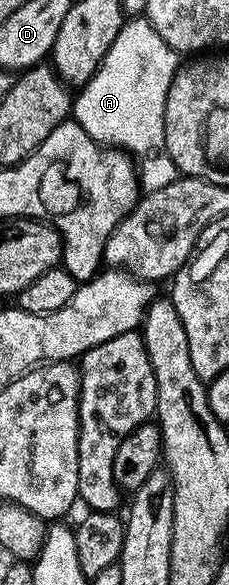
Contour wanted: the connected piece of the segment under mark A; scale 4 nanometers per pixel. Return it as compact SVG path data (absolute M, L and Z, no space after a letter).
M145 17L123 21L122 31L108 48L100 68L72 102L72 118L88 136L106 147L121 148L136 159L138 181L143 191L165 188L179 177L164 136L164 104L168 88L180 65L179 55L152 28Z

